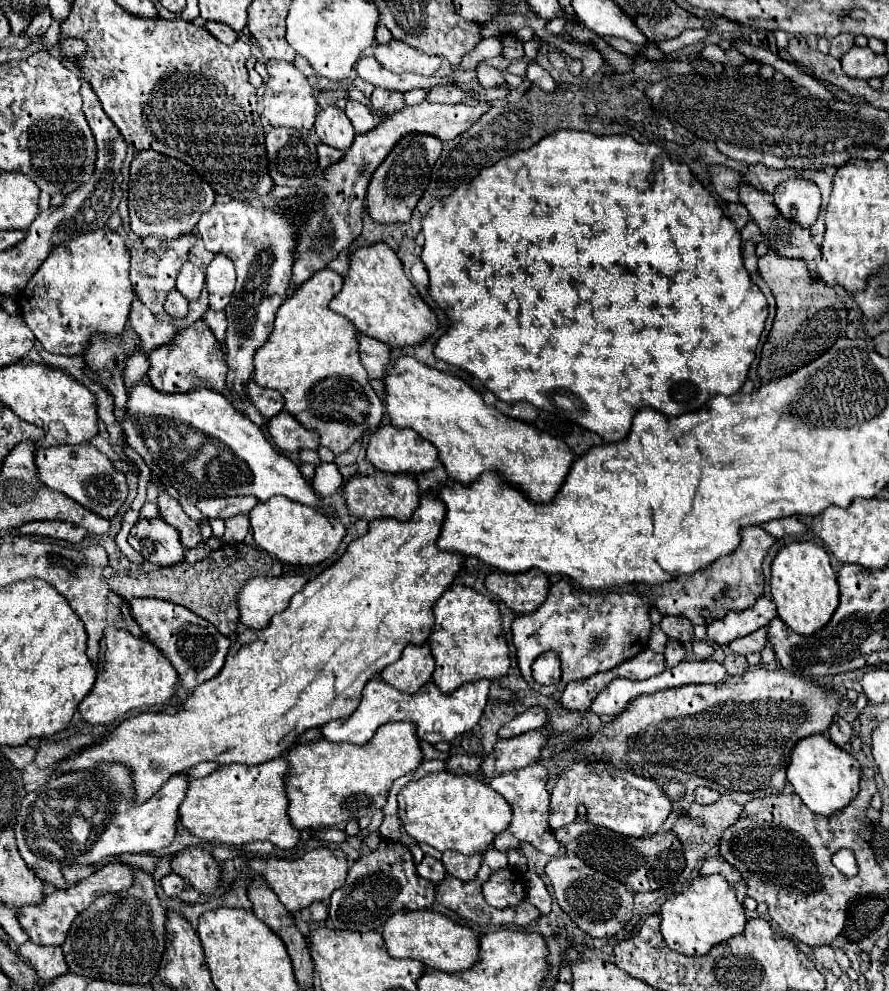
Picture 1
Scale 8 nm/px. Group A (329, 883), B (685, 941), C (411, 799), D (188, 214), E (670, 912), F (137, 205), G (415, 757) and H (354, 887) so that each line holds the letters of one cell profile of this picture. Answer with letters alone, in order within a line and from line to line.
A
B E
C
D F
G
H

